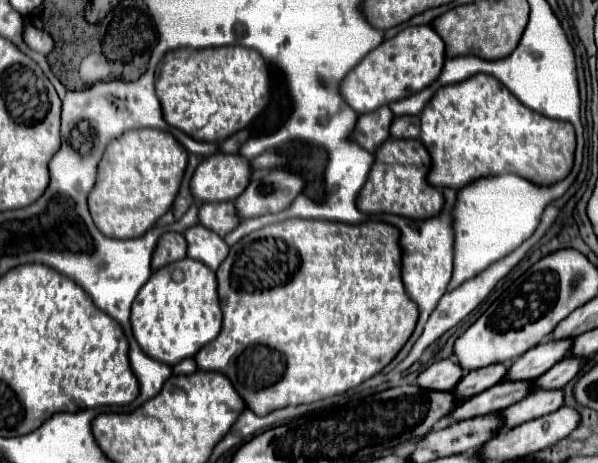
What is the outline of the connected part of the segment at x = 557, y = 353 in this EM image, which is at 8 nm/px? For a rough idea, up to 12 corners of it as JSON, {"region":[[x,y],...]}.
{"region":[[544,341],[514,361],[504,381],[532,381],[562,361],[568,341]]}

